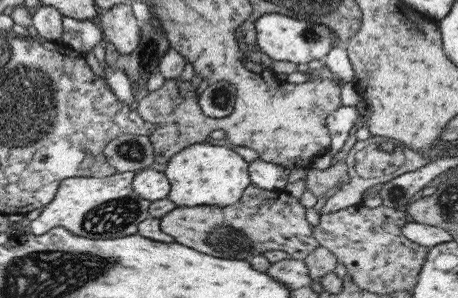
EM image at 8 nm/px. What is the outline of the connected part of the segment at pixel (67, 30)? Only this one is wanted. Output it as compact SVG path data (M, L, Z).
M62 16L61 22L61 42L77 51L83 57L91 52L93 46L103 43L104 39L99 25L95 25L95 23L91 23L91 21L85 19L79 20L69 18L68 16Z

